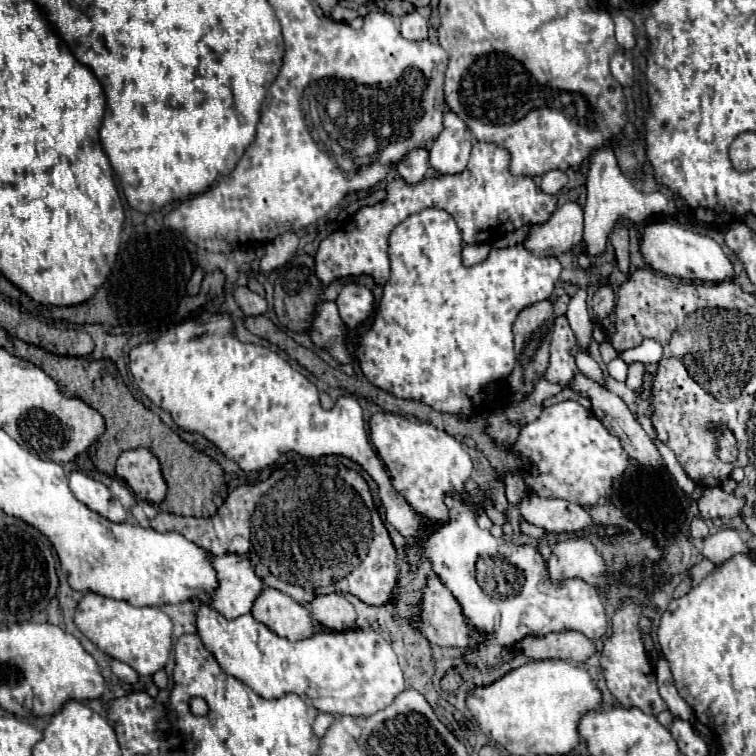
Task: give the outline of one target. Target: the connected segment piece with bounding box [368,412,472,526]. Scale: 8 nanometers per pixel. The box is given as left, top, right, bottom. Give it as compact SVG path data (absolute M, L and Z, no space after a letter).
M376 412L370 422L370 440L386 464L394 488L406 498L412 510L436 526L448 522L448 508L444 498L454 492L462 492L472 472L472 460L462 450L462 444L446 434L438 432L426 422L416 422L400 414Z

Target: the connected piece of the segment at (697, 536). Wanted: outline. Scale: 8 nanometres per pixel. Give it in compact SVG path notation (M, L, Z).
M694 518L690 522L690 536L694 540L704 540L708 536L708 526L706 526L706 522L702 518Z

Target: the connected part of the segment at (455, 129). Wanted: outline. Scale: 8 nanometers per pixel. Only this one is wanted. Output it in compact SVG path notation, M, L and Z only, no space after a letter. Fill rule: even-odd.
M450 110L444 112L444 130L434 138L430 148L430 164L440 174L458 174L466 168L472 148L468 126Z

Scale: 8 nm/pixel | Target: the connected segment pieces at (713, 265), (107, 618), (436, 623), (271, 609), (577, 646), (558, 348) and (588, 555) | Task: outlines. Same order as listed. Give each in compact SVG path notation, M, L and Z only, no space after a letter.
M663 220L649 223L640 230L640 252L644 262L666 274L666 276L678 276L688 280L700 280L700 282L722 282L726 278L734 276L734 268L728 260L728 256L722 252L722 248L704 234L696 234L691 229L675 221Z
M88 592L78 602L74 622L102 652L130 664L138 676L152 676L166 666L172 648L172 620L156 606L134 608L128 602Z
M438 578L426 580L420 622L422 634L436 646L472 648L480 644L480 632L468 624L462 606Z
M264 588L262 596L258 596L258 600L254 602L252 616L278 636L284 636L292 642L310 638L316 632L310 612L302 604L274 588Z
M560 632L546 636L524 636L518 642L518 652L528 656L530 660L560 658L580 664L586 662L596 650L592 640L588 640L580 632Z
M566 316L556 317L554 338L550 344L550 364L544 372L544 378L552 384L566 384L578 374L578 366L574 362L574 354L586 352L576 342L576 336L566 320Z
M570 538L558 542L552 548L548 560L550 582L562 582L566 578L582 578L592 586L606 586L604 562L596 548L586 538Z

